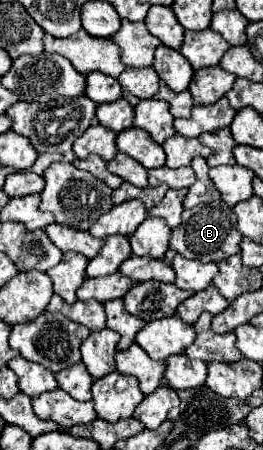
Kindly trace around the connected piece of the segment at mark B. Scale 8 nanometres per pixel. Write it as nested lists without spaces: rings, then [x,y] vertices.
[[[223,202],[199,204],[191,210],[183,212],[183,222],[179,228],[171,230],[171,248],[175,248],[181,256],[199,260],[199,262],[221,262],[239,252],[239,242],[243,236],[237,230],[237,220],[233,210]]]

